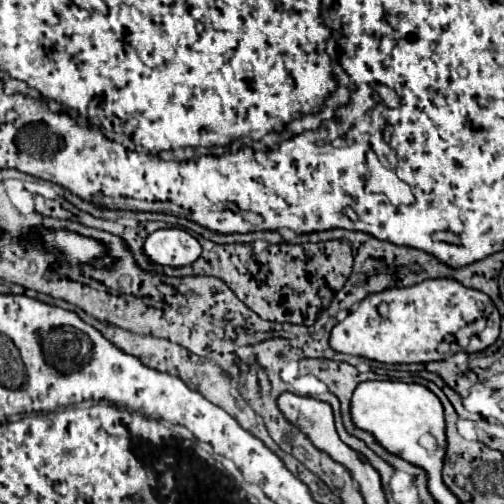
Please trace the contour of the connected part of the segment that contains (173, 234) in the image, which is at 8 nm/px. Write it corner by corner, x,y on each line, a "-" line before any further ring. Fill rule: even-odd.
163,228
145,240
145,254
161,266
187,266
201,254
201,244
183,228

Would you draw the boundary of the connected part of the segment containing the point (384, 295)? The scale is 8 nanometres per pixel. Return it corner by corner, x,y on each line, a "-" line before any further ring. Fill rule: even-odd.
444,278
427,279
418,285
369,294
355,312
335,324
329,336
329,346
335,352
387,364
433,362
441,358
437,346
443,340
453,340
459,328
483,318
487,304
493,306
487,294
457,281
444,281

